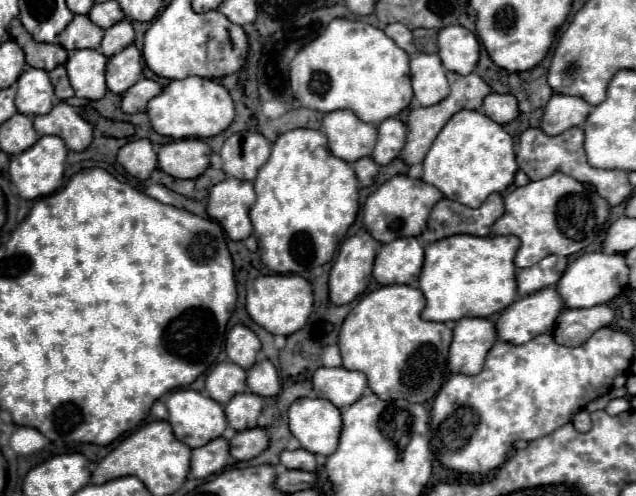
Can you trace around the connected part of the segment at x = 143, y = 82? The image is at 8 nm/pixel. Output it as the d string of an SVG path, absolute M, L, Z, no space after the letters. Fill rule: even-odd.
M141 78L139 82L135 82L125 94L123 94L123 102L121 102L121 110L125 114L137 114L143 112L147 108L147 102L161 94L161 86L155 80L149 78Z

